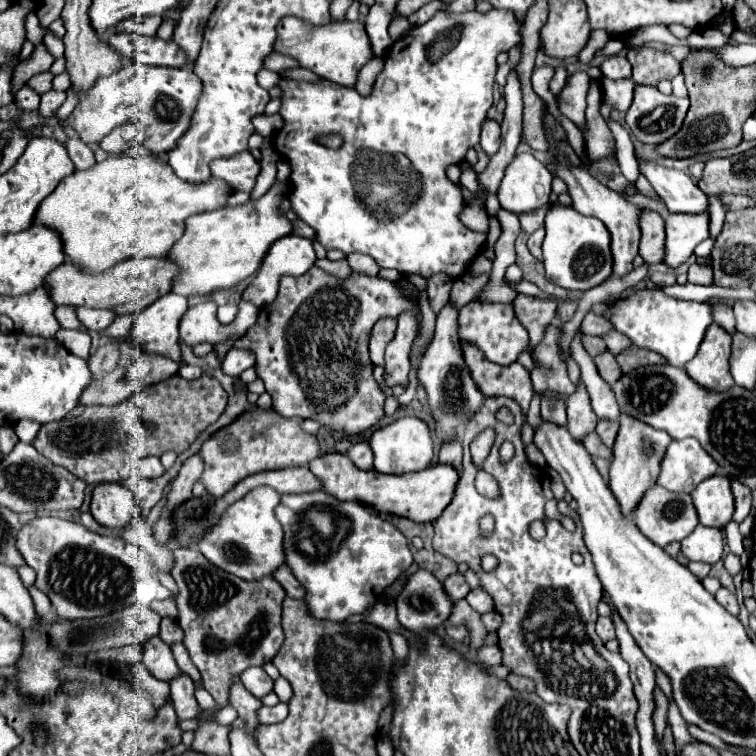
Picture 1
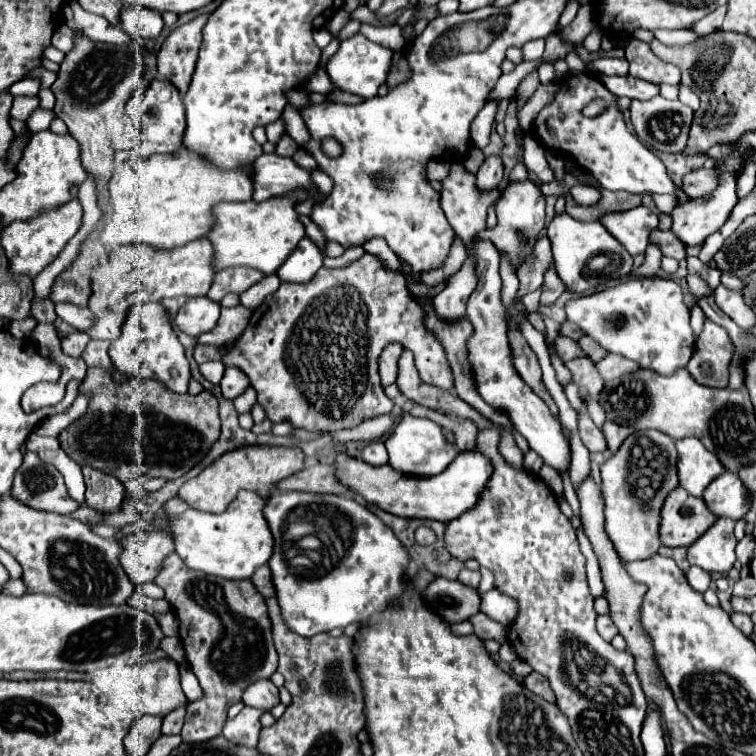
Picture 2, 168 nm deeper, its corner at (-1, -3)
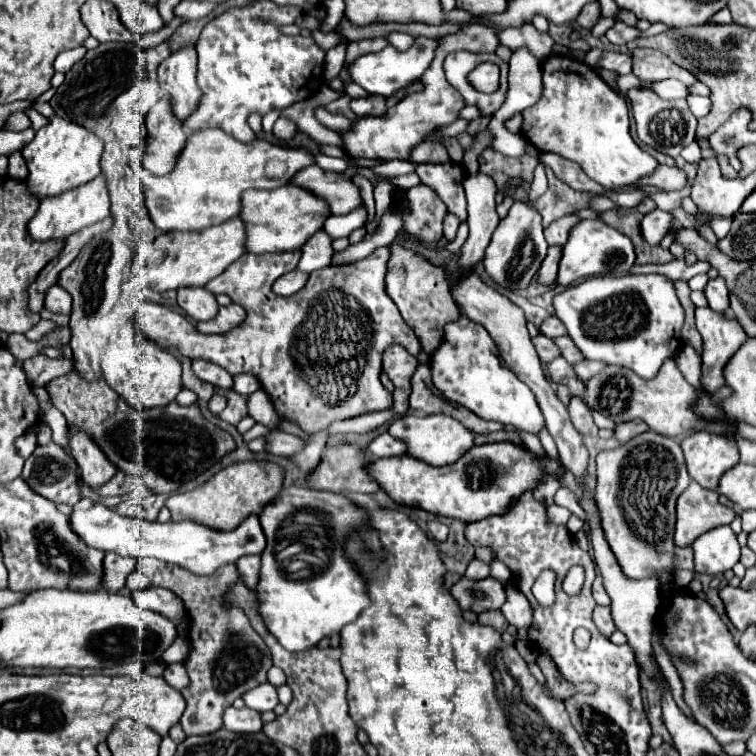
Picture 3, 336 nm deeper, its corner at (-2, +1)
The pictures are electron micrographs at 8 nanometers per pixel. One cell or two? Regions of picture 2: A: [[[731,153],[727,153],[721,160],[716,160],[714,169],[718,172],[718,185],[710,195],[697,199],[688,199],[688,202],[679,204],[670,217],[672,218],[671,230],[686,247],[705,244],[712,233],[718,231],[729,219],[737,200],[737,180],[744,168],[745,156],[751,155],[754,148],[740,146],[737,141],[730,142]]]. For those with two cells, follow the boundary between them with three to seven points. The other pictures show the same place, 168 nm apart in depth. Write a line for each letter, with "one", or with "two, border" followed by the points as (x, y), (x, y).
A: one

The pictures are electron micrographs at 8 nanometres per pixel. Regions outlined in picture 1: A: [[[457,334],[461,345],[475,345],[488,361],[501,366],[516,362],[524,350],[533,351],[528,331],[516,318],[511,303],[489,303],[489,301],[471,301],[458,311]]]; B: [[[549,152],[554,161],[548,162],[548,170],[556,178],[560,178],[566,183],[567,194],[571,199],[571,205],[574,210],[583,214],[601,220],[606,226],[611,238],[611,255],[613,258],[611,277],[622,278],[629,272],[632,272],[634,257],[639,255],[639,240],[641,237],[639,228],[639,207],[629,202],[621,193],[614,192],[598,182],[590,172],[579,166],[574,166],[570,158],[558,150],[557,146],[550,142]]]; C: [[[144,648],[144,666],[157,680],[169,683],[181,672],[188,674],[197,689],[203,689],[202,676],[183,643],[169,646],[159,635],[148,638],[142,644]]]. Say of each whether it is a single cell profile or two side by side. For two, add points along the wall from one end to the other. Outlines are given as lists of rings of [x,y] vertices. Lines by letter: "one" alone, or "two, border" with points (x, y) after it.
A: one
B: one
C: two, border (171, 646), (172, 657), (181, 671)

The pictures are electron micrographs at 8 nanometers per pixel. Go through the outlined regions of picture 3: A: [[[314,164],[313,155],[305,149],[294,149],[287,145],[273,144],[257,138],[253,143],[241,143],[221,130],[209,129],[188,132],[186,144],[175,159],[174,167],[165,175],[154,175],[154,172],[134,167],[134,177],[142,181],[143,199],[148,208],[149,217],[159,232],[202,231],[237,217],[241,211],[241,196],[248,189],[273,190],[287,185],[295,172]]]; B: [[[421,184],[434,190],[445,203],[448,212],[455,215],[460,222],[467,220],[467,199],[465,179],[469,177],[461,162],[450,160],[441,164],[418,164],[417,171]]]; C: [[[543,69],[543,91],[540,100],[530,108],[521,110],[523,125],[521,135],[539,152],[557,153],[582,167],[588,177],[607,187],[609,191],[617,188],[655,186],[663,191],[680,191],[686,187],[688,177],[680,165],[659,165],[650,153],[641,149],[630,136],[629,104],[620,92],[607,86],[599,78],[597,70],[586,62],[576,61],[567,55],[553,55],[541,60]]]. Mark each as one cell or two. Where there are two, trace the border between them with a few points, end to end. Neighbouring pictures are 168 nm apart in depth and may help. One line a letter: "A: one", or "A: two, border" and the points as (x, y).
A: one
B: one
C: two, border (659, 165), (649, 175), (639, 185)

